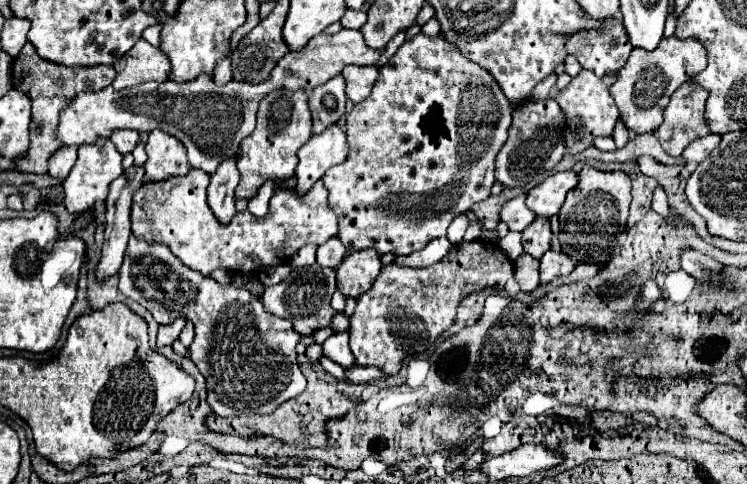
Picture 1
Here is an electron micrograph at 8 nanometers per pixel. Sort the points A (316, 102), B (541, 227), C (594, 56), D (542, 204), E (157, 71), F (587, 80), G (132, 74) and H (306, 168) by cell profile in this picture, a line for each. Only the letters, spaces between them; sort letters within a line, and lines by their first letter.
A
B
C
D
E G
F
H

